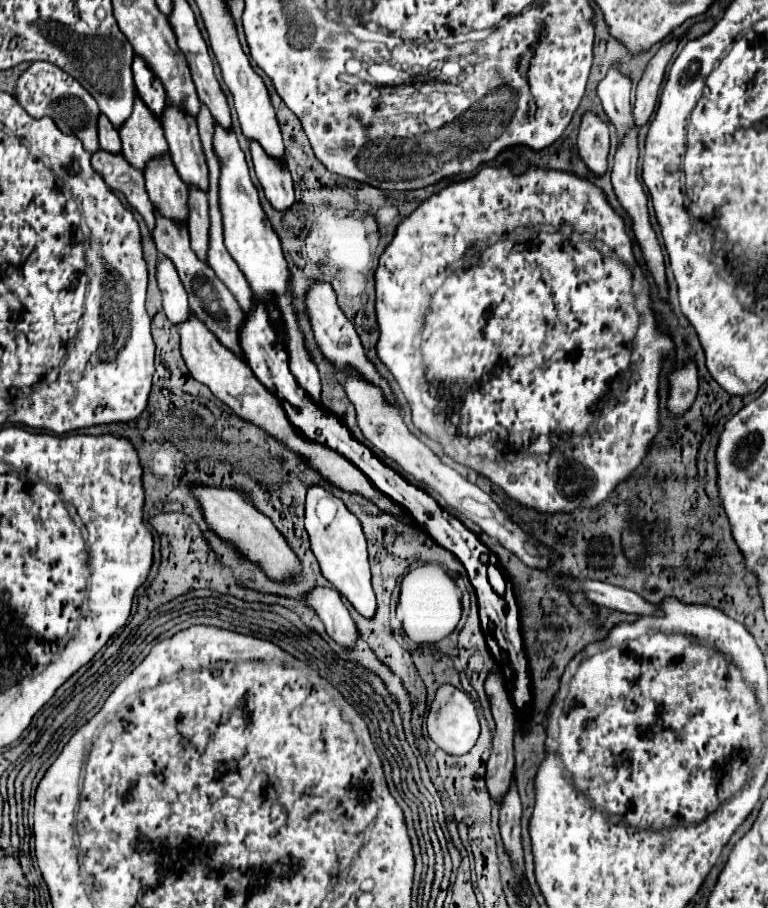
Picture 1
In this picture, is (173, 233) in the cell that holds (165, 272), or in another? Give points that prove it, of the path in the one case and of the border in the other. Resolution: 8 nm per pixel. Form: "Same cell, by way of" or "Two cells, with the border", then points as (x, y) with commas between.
Two cells, with the border (161, 256), (169, 258), (173, 262), (173, 265), (176, 266), (176, 270), (178, 271), (180, 280), (182, 281), (184, 288), (186, 289), (190, 310)

